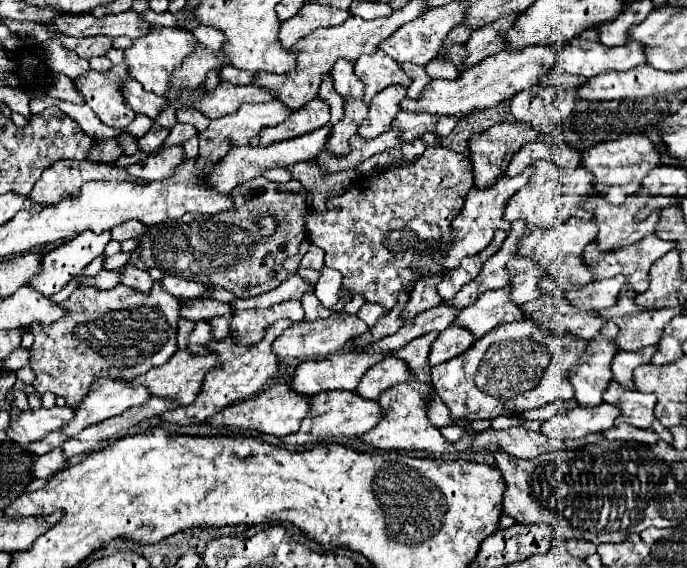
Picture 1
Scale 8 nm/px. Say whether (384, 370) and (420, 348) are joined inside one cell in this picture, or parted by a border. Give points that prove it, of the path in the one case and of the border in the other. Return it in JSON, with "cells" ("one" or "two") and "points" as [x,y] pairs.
{"cells":"two","points":[[393,355],[395,357],[400,358],[401,361],[405,362],[405,365],[409,368],[409,373],[413,374],[413,381]]}

